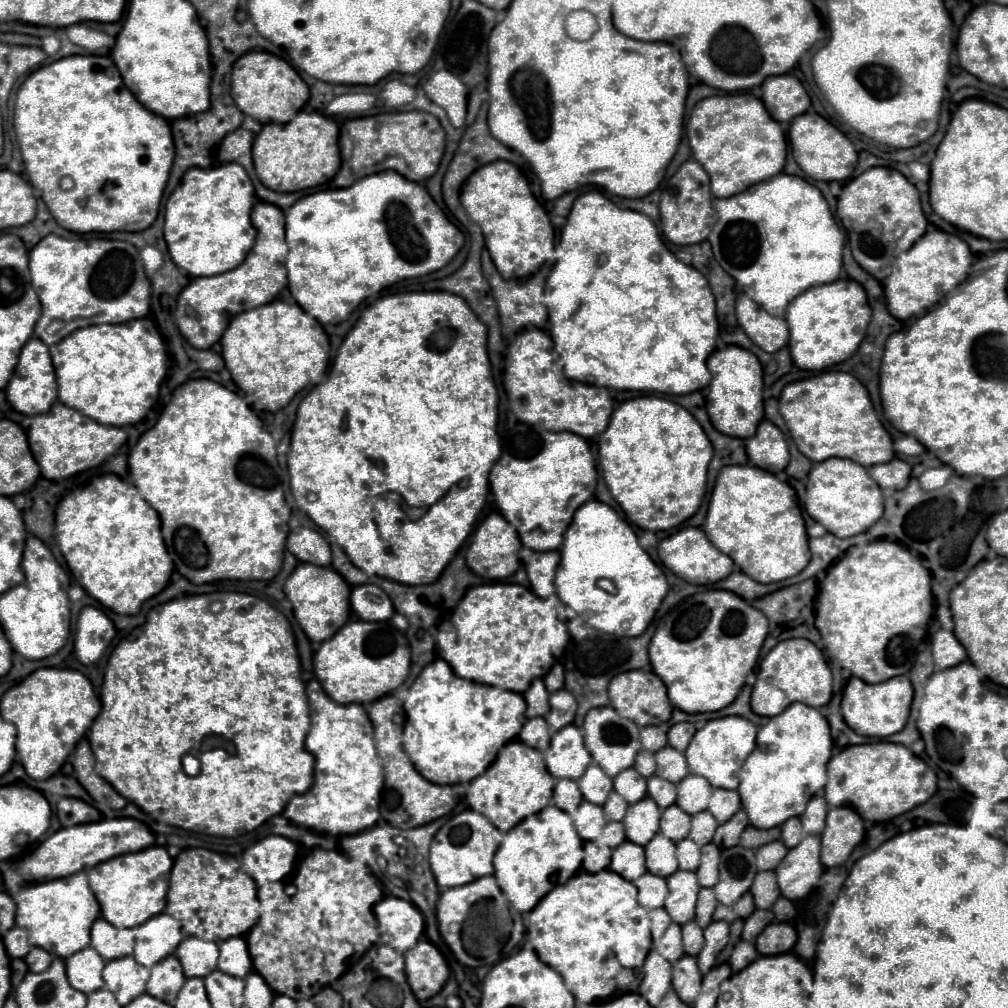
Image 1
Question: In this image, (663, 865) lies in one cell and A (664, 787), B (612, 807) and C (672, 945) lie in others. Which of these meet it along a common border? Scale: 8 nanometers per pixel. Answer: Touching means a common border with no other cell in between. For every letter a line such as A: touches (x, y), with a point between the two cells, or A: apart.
A: apart
B: apart
C: apart

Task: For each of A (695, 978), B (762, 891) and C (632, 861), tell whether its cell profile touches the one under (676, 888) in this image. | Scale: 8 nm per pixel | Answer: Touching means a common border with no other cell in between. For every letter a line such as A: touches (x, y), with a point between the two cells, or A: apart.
A: apart
B: apart
C: apart

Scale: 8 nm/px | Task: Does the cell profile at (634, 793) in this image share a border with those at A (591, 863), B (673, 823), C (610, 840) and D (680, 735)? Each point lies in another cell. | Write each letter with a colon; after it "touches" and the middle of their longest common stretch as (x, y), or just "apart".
A: apart
B: apart
C: apart
D: apart

